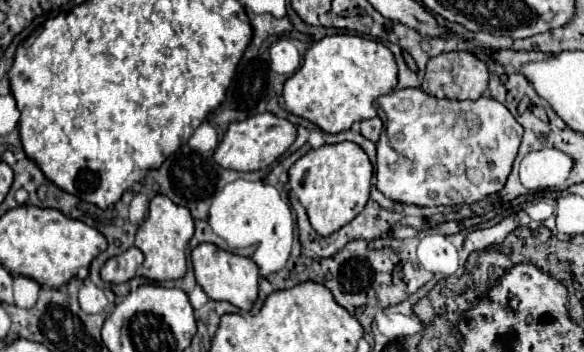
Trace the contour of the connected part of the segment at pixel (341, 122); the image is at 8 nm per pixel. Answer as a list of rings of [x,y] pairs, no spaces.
[[[334,34],[312,44],[302,68],[284,82],[286,110],[310,120],[328,134],[348,130],[354,122],[376,116],[374,100],[396,88],[396,62],[392,52],[378,40],[356,34]]]

